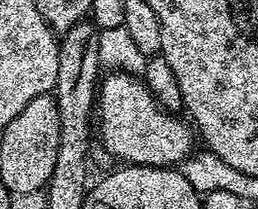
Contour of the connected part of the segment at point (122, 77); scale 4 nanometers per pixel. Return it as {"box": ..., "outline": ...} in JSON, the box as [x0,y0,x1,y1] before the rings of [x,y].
{"box":[98,72,194,167],"outline":[[[112,72],[98,90],[100,132],[109,152],[129,166],[175,167],[193,153],[194,130],[183,117],[169,114],[154,100],[148,87],[135,73]]]}

